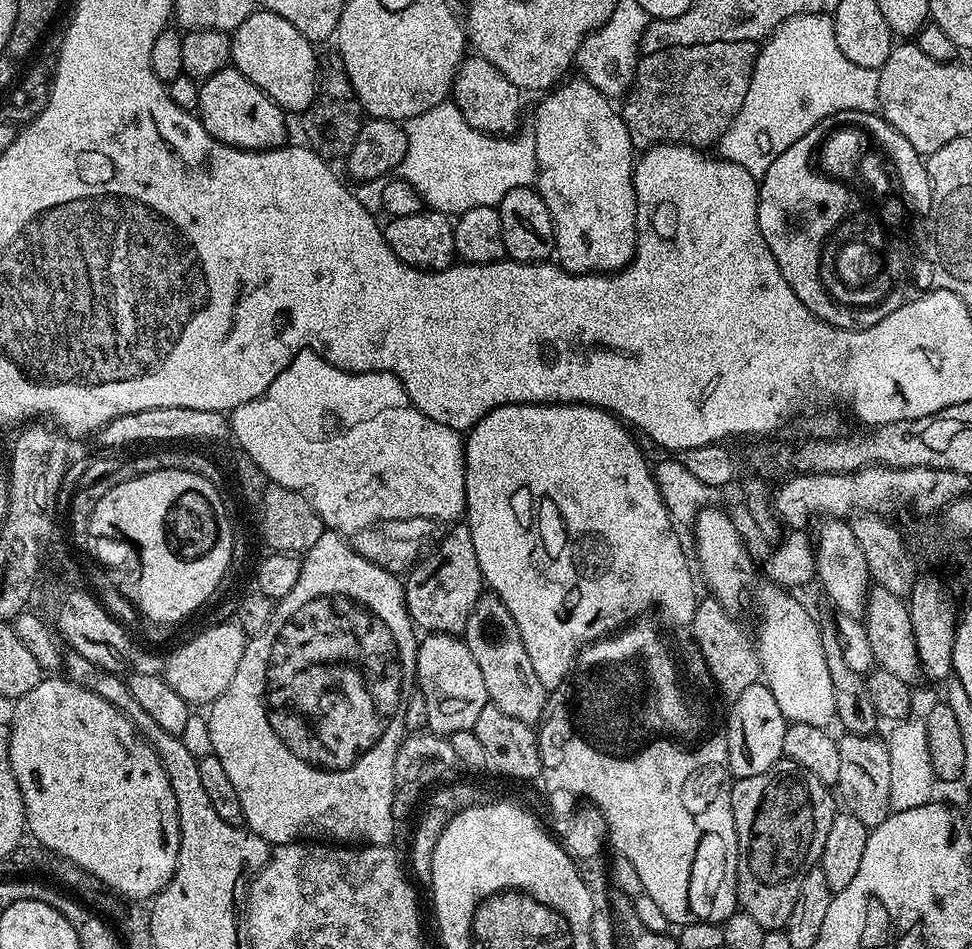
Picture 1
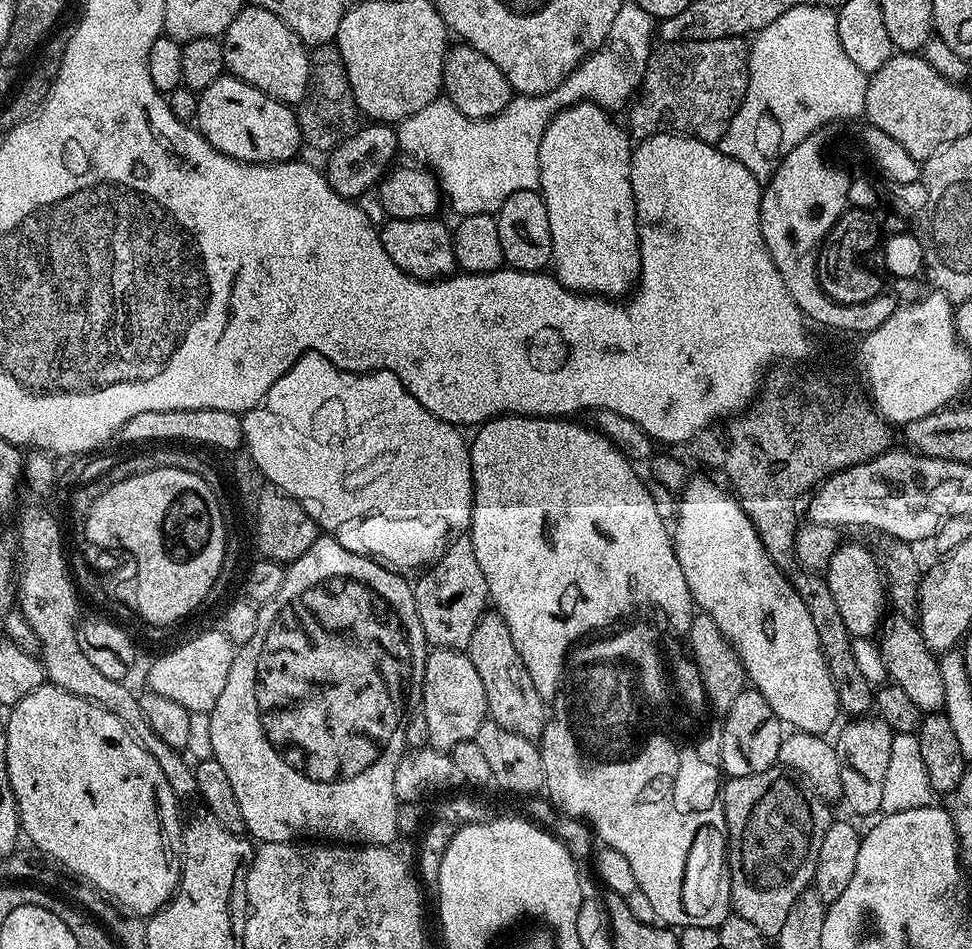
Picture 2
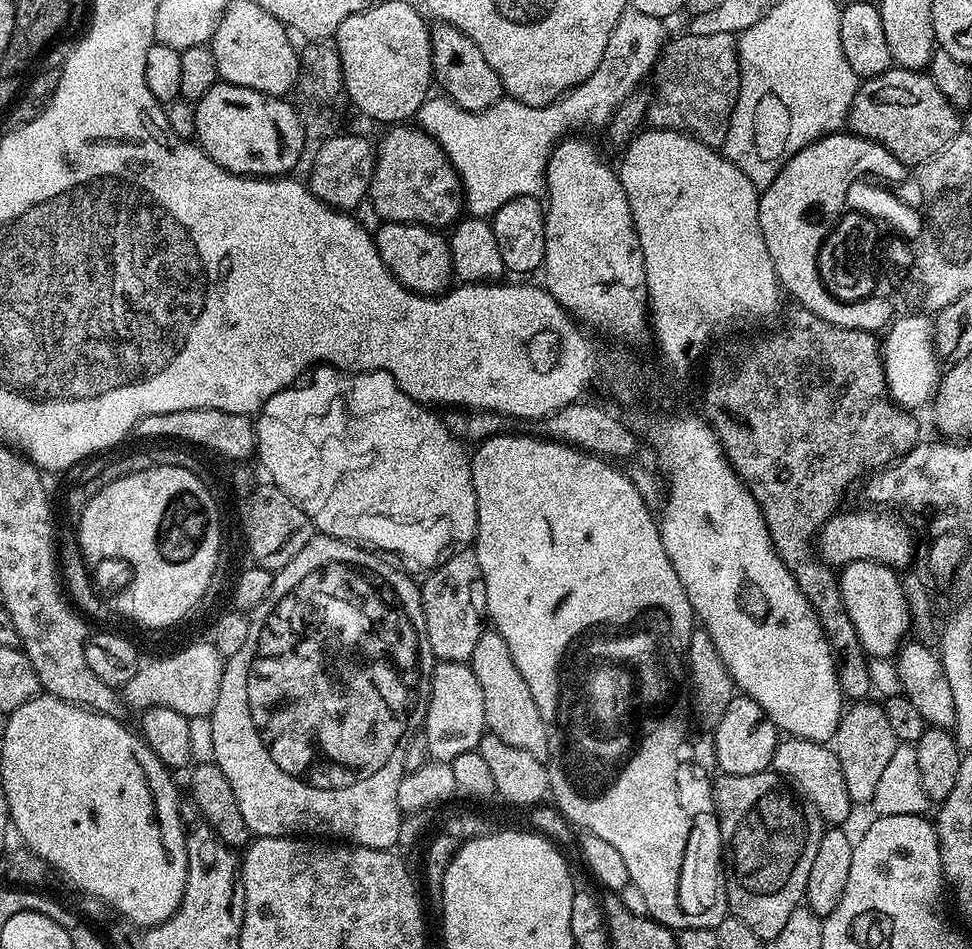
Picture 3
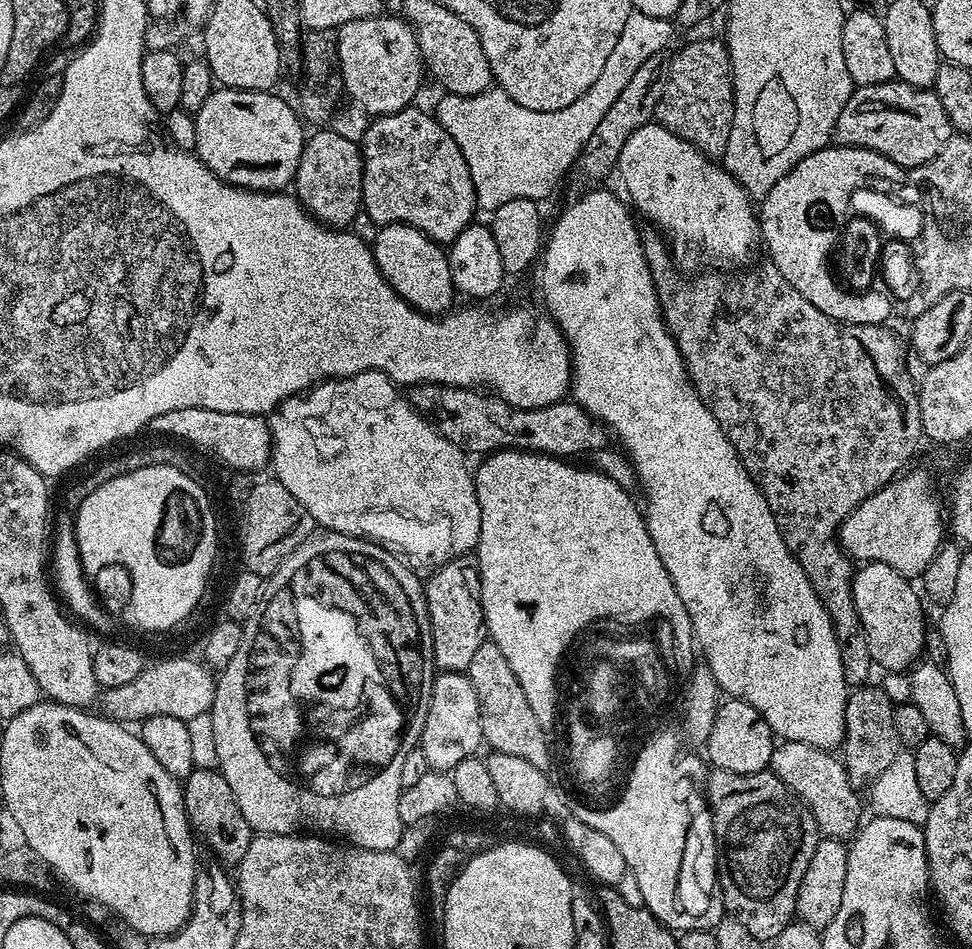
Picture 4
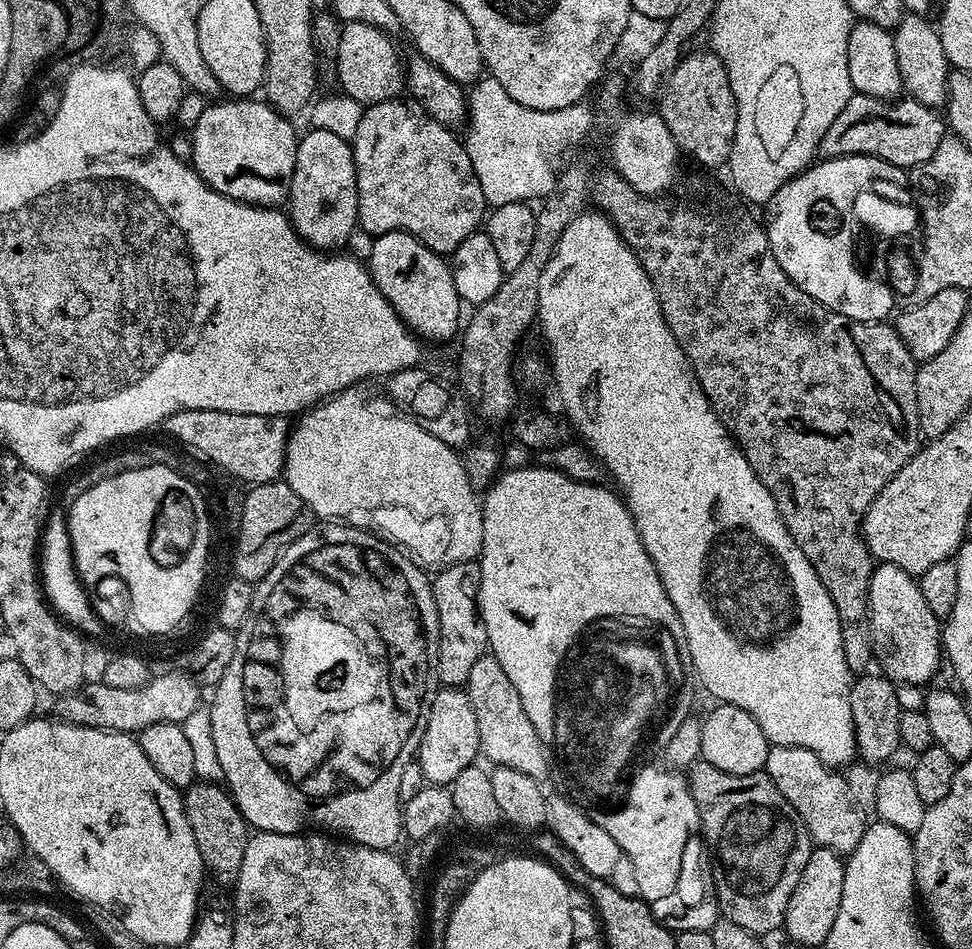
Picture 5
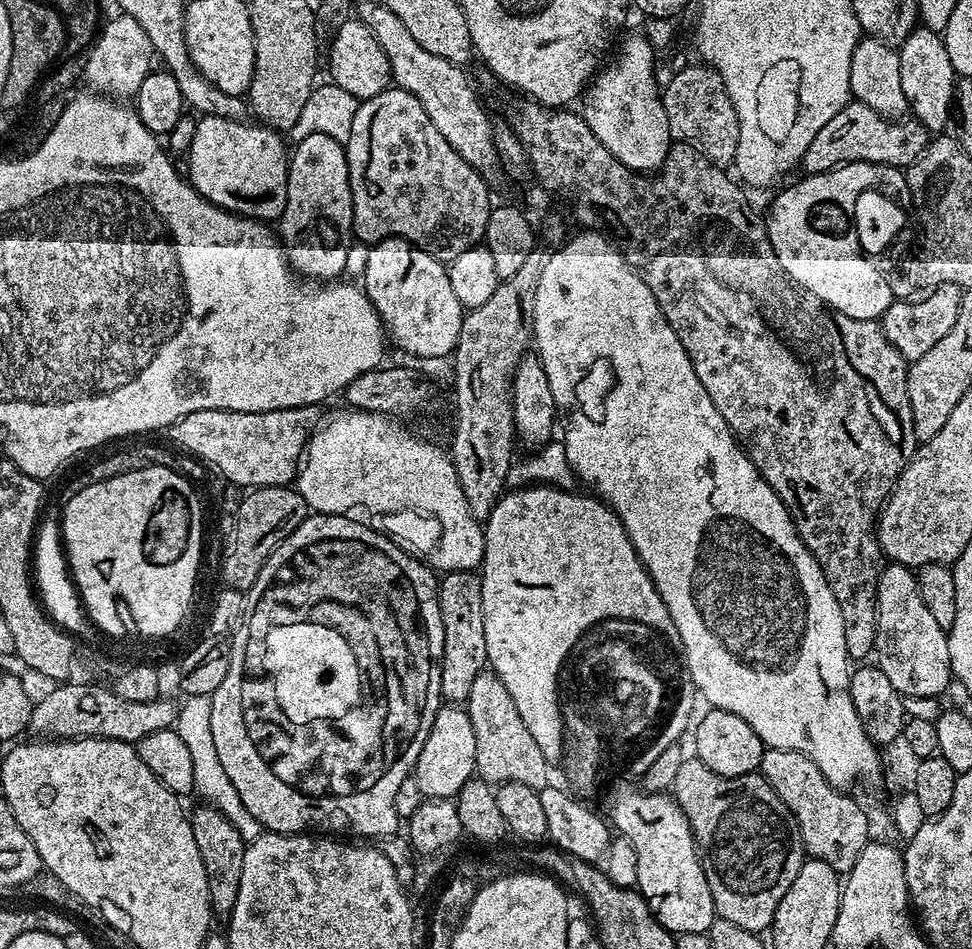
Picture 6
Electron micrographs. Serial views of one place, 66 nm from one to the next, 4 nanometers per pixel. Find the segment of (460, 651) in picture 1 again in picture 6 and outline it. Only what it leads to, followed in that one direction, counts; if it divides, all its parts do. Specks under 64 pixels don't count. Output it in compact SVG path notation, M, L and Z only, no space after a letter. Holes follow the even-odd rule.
M448 702L434 714L434 726L430 726L430 734L426 734L426 742L416 759L414 775L418 782L418 790L425 798L446 800L454 798L466 782L476 776L476 747L474 746L474 726L470 726L467 707L456 702Z

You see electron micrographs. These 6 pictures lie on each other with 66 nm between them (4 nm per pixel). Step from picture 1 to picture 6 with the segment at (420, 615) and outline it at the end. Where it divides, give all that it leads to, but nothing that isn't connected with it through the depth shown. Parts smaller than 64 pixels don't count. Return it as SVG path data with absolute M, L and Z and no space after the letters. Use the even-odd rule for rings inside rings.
M446 572L439 577L438 610L442 614L442 658L440 659L440 695L448 702L467 701L474 678L485 671L486 622L482 618L482 582L480 572Z

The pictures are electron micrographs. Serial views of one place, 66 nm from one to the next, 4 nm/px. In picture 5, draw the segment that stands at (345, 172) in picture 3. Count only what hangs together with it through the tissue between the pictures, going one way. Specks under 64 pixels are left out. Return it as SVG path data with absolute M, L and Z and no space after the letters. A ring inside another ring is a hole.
M312 128L308 133L299 137L296 145L296 161L294 162L294 178L290 182L290 190L286 201L286 211L291 219L292 225L296 227L296 232L300 235L300 239L308 241L311 248L317 250L340 250L344 243L352 236L352 231L357 231L358 221L358 194L356 193L356 163L354 162L354 154L352 153L352 145L349 141L338 138L338 134L330 134L330 130L322 130L321 128Z

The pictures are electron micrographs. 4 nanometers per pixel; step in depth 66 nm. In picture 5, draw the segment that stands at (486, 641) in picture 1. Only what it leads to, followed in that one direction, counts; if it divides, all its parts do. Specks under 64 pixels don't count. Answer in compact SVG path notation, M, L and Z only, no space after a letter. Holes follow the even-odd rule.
M485 654L474 662L473 669L470 670L470 678L466 685L466 691L470 698L470 704L474 714L478 718L478 738L480 739L481 753L489 756L496 766L510 766L510 770L522 770L522 774L530 774L530 778L544 782L548 776L548 760L550 764L550 752L546 749L546 742L534 730L534 722L526 714L525 707L522 706L522 698L518 698L518 690L514 690L514 682L510 682L510 677L506 675L506 670L498 666L498 662L490 654Z

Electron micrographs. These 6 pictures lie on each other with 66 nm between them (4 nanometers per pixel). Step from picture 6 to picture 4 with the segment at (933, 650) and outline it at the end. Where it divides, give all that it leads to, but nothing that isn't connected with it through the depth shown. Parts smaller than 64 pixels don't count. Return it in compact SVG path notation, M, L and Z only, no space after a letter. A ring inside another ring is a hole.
M882 562L861 563L852 577L860 630L870 646L873 665L885 673L907 673L923 657L920 655L924 652L924 639L928 636L928 628L924 625L925 601L917 589L917 593L912 589L912 584L909 577L898 574L898 570Z

